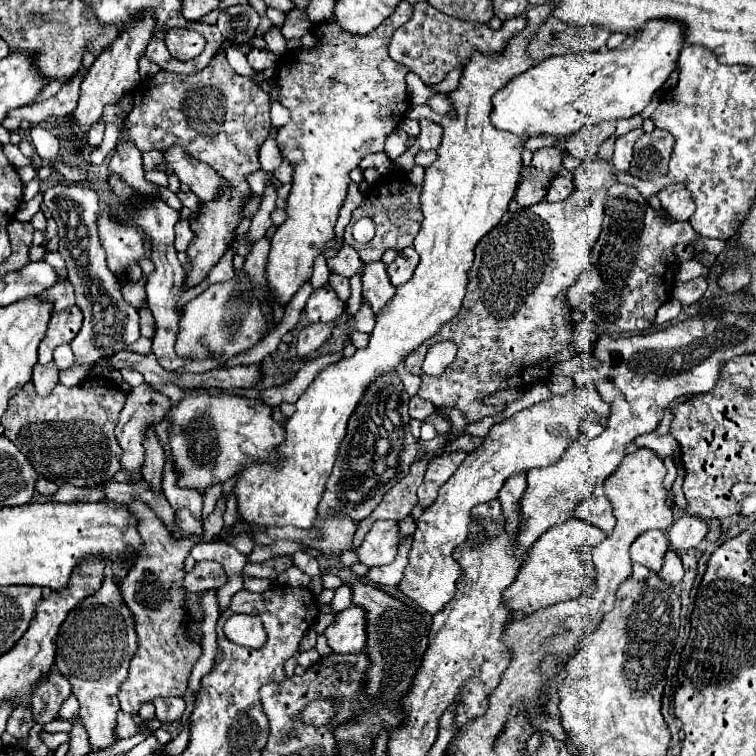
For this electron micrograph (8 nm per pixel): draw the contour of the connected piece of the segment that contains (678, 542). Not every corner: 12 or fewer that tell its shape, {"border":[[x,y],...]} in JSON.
{"border":[[685,514],[667,538],[673,550],[687,552],[707,534],[707,522]]}

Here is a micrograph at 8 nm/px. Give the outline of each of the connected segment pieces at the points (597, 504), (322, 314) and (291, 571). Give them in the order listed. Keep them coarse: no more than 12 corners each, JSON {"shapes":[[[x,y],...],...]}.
{"shapes":[[[607,496],[579,502],[575,516],[611,534],[617,518]],[[329,286],[313,290],[305,306],[309,322],[333,322],[343,302]],[[295,566],[287,568],[277,576],[281,586],[309,584],[309,576]]]}

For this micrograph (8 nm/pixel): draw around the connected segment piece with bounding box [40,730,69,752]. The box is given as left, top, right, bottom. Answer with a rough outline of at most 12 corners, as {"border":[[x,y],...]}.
{"border":[[42,730],[40,737],[52,752],[69,740],[65,732],[50,734]]}

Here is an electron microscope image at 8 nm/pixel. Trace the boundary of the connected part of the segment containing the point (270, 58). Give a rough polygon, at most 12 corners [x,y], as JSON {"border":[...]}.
{"border":[[253,48],[247,60],[257,72],[275,68],[279,58],[273,52]]}

